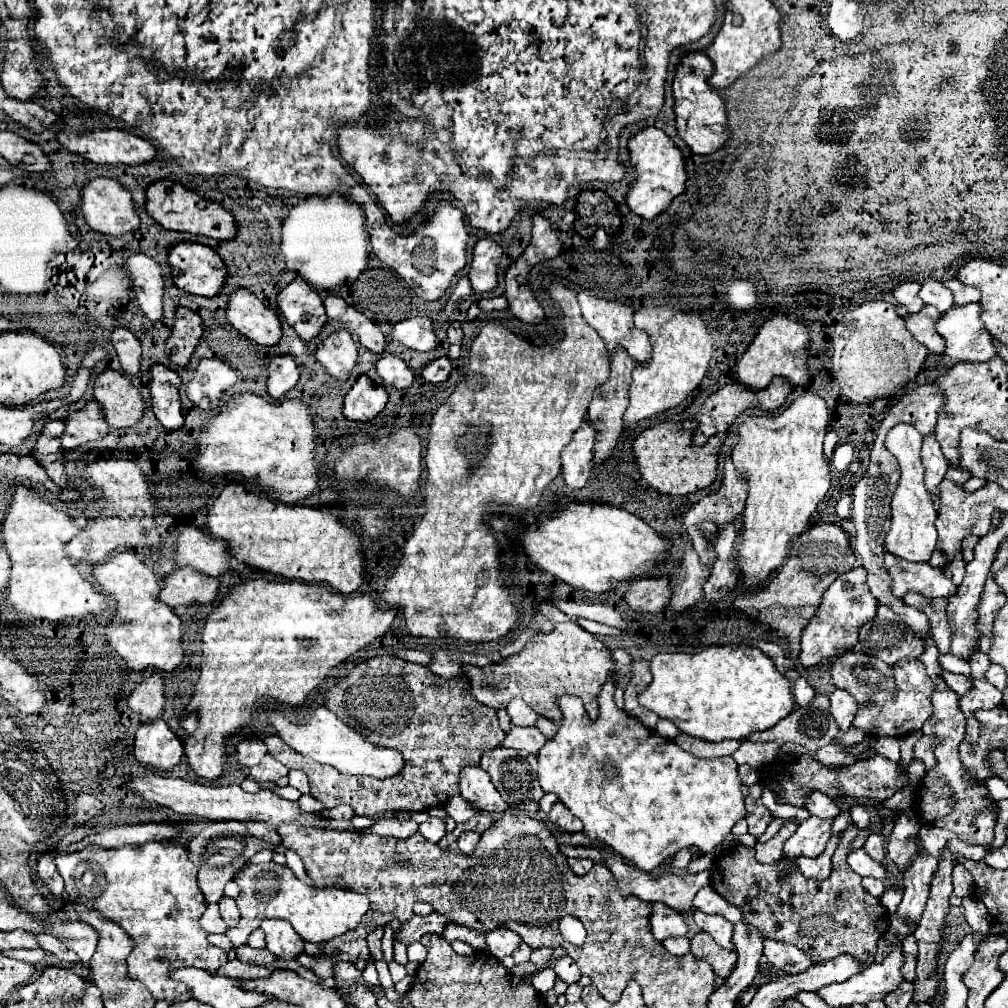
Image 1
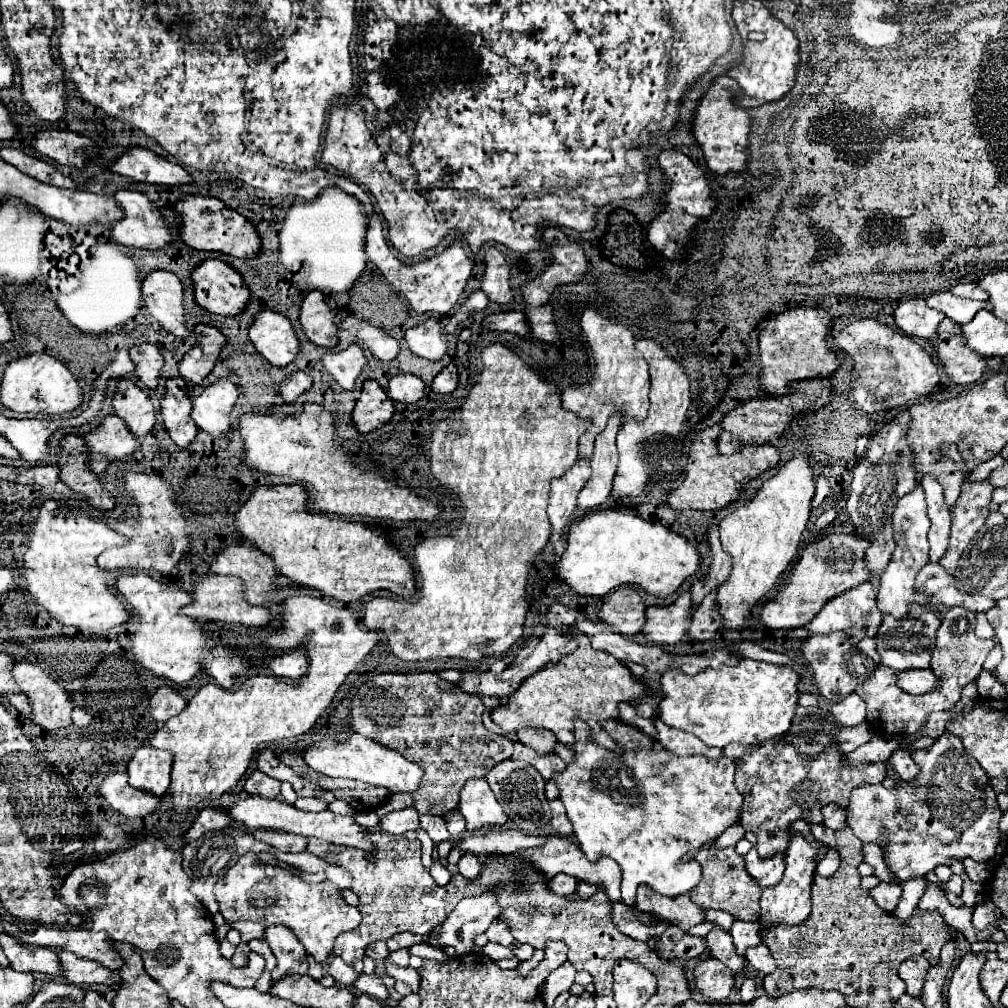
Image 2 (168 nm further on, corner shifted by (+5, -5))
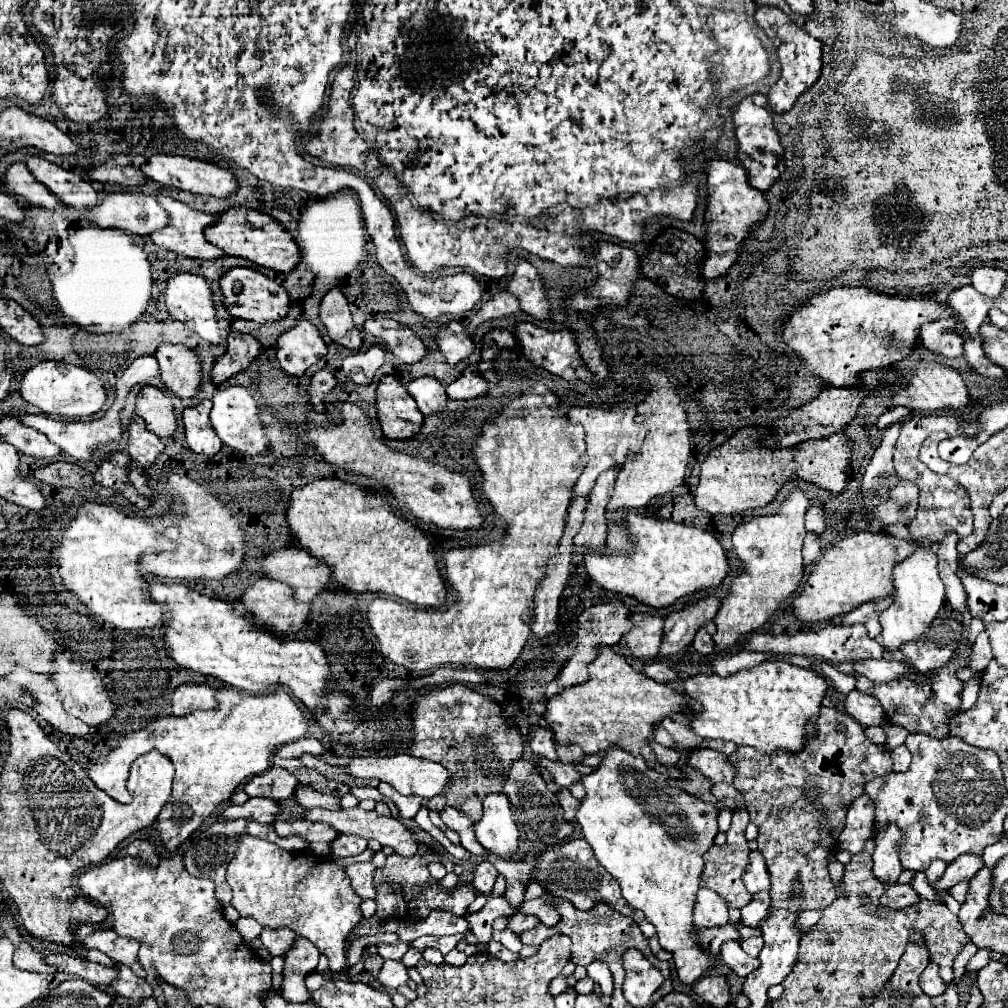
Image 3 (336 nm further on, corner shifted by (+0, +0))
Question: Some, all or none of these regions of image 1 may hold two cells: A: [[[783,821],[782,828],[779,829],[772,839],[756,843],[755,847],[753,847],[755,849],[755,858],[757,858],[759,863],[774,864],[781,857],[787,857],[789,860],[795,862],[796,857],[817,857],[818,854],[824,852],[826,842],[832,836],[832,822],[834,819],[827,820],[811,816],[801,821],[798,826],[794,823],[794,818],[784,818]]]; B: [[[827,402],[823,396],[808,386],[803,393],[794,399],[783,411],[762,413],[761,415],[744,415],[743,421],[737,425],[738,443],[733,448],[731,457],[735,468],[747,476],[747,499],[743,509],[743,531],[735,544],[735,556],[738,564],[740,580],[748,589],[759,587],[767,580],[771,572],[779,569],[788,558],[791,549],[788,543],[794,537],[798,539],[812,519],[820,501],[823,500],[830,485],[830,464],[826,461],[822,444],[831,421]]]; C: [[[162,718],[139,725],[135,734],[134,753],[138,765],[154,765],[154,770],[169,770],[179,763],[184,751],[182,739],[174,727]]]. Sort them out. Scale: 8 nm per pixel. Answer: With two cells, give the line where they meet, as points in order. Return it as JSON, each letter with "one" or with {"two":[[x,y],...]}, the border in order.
{"A":{"two":[[797,826],[784,841],[783,856]]},"B":"one","C":"one"}

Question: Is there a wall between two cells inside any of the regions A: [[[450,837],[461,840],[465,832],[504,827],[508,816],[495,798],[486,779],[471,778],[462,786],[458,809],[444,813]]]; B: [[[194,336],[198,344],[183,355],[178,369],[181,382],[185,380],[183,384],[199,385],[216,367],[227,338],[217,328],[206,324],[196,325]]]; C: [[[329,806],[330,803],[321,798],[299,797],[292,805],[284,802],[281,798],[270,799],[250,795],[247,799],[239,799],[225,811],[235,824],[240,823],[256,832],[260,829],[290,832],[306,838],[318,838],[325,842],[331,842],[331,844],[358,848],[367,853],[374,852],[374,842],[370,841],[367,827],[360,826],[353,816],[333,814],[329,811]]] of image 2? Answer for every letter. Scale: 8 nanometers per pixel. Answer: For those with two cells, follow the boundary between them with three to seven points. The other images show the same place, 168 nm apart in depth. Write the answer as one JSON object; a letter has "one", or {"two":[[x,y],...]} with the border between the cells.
{"A":{"two":[[458,808],[465,821],[465,831]]},"B":"one","C":{"two":[[294,805],[304,811],[316,812],[328,809]]}}

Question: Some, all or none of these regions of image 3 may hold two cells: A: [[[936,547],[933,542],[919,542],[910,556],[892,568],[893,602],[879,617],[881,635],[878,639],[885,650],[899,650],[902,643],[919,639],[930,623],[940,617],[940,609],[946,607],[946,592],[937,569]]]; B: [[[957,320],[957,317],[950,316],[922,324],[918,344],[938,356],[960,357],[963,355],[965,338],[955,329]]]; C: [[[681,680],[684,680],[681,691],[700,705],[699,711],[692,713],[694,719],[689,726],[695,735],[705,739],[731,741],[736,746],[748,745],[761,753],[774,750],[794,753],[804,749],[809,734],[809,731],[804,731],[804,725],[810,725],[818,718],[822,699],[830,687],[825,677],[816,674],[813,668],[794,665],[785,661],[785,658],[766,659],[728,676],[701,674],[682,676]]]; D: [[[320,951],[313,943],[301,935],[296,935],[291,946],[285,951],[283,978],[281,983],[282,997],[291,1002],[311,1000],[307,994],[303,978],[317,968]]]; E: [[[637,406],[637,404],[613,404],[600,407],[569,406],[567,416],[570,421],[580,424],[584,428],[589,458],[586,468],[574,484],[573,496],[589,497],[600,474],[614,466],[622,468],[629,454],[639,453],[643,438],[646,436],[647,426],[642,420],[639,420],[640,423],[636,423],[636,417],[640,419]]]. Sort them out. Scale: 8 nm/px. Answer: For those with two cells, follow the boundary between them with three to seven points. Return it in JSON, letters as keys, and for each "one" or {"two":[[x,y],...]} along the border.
{"A":"one","B":"one","C":"one","D":"one","E":"one"}

